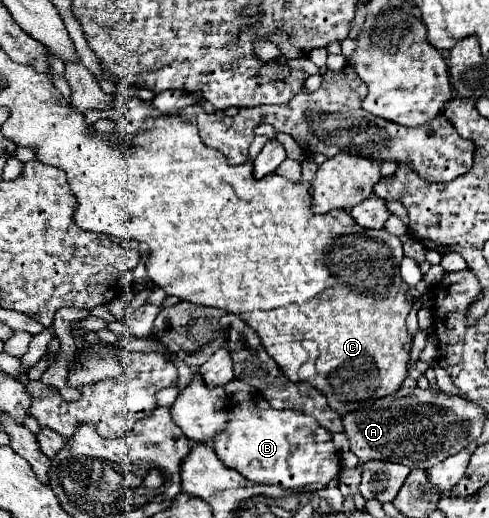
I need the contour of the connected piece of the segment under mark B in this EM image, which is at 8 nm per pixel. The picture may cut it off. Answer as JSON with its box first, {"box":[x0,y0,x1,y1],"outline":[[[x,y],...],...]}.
{"box":[210,399,342,489],"outline":[[[264,399],[240,403],[232,407],[228,415],[230,427],[210,445],[226,467],[236,469],[250,481],[280,485],[284,489],[300,489],[310,483],[328,483],[342,469],[342,459],[332,445],[330,431],[320,427],[312,415],[304,415],[294,409],[276,411]]]}

